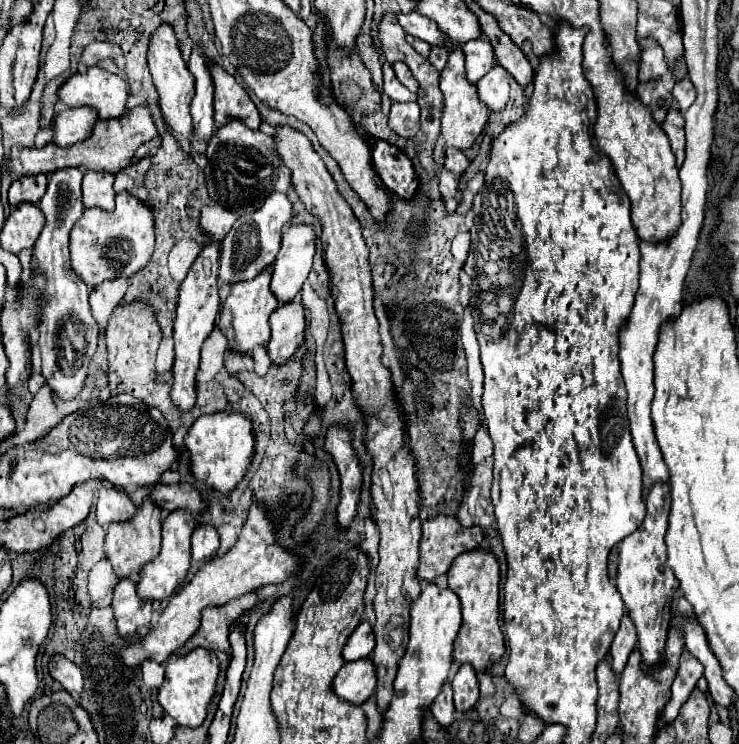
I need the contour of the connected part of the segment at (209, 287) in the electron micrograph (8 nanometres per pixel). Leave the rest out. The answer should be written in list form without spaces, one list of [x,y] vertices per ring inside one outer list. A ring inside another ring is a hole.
[[[209,242],[201,250],[193,266],[189,268],[179,288],[179,302],[175,312],[177,316],[175,316],[175,328],[173,328],[175,364],[173,364],[173,386],[171,386],[171,398],[179,410],[189,410],[195,404],[195,374],[199,368],[199,352],[205,338],[215,328],[215,318],[221,310],[217,272],[219,272],[219,242]]]

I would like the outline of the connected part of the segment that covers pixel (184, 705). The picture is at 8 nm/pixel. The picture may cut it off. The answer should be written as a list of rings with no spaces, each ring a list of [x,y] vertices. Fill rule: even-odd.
[[[195,648],[185,656],[173,656],[165,666],[165,680],[159,688],[159,704],[171,718],[179,722],[179,726],[197,728],[203,724],[207,716],[207,706],[215,696],[217,676],[219,676],[219,662],[205,648]]]

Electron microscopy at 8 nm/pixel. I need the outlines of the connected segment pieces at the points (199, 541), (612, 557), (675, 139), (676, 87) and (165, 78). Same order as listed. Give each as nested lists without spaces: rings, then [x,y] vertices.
[[[201,524],[193,530],[191,536],[191,552],[193,560],[209,560],[219,548],[219,534],[211,524]]]
[[[619,546],[611,548],[609,558],[607,558],[607,570],[609,570],[611,584],[615,584],[615,578],[617,578],[617,560],[619,560]]]
[[[671,108],[663,120],[663,130],[671,140],[671,148],[677,158],[677,166],[685,160],[685,132],[683,132],[683,116],[679,110]]]
[[[683,78],[673,84],[673,96],[677,100],[677,106],[681,112],[685,112],[693,102],[695,102],[695,86],[691,84],[689,78]]]
[[[163,24],[159,26],[149,40],[149,50],[147,50],[147,60],[149,60],[149,70],[153,74],[153,82],[159,94],[159,106],[163,112],[165,122],[169,124],[171,130],[183,134],[185,138],[191,138],[191,112],[189,112],[189,102],[191,96],[195,94],[195,82],[193,76],[187,68],[187,62],[183,60],[179,52],[179,42],[175,38],[175,32],[171,26]]]

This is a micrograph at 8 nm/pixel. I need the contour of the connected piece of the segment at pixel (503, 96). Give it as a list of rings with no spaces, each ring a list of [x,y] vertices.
[[[493,66],[491,72],[477,82],[477,96],[489,108],[489,112],[505,110],[509,100],[509,80],[511,76],[505,68]]]

